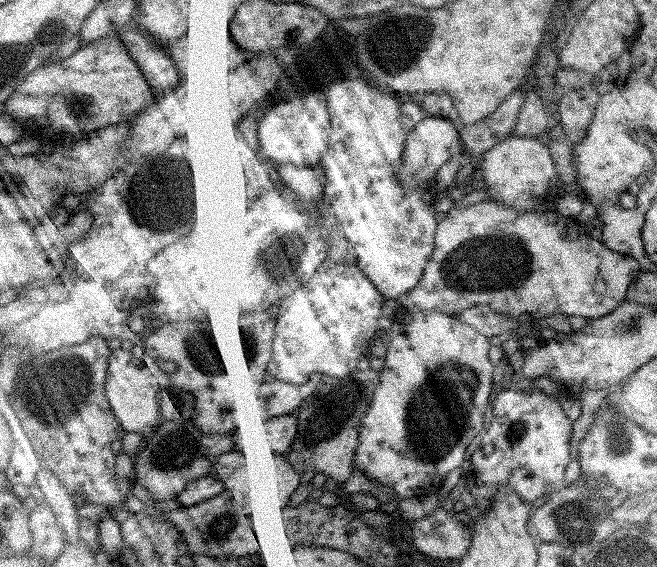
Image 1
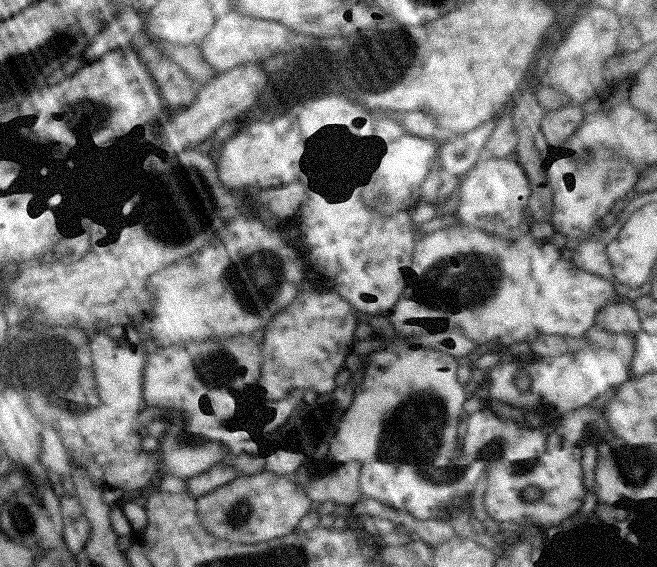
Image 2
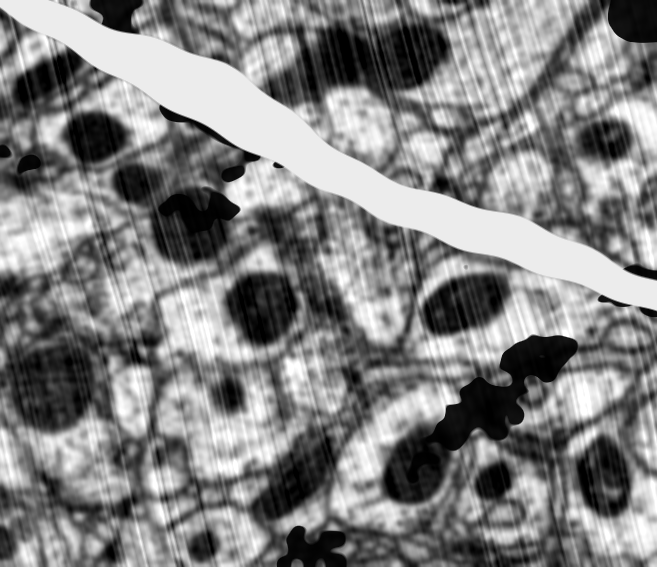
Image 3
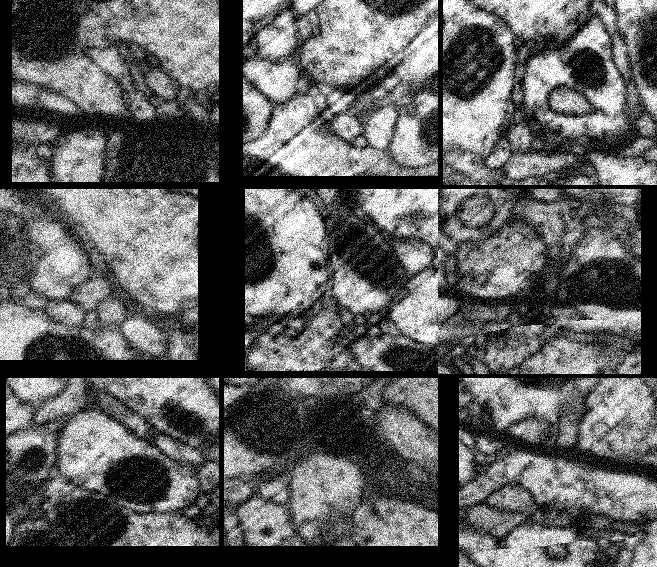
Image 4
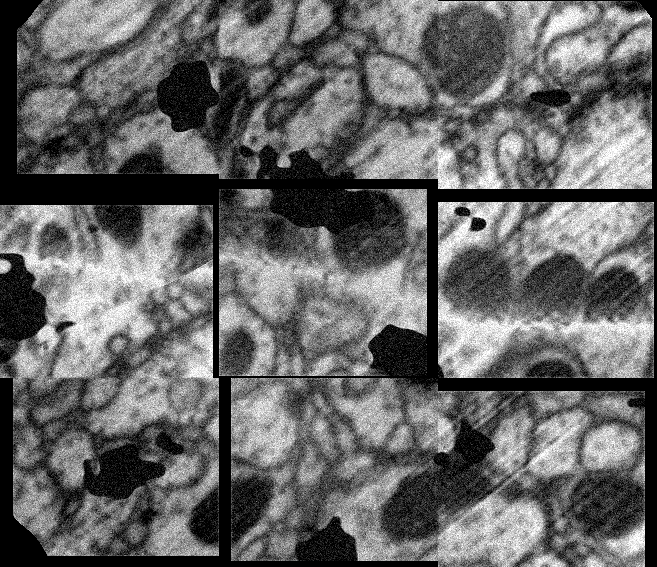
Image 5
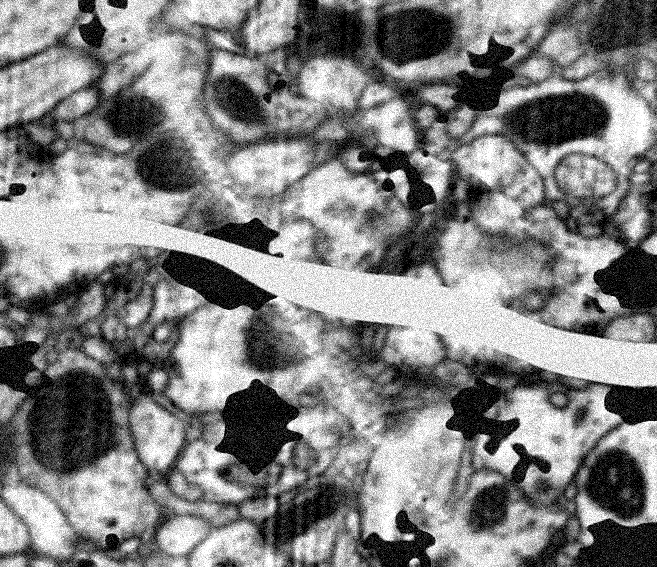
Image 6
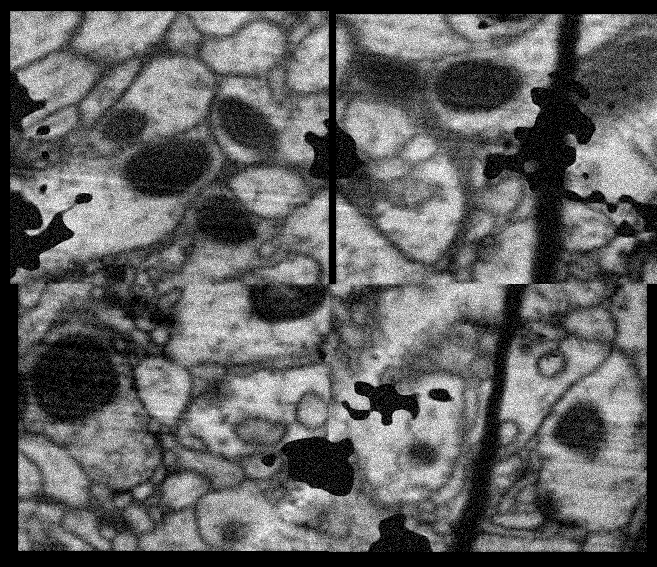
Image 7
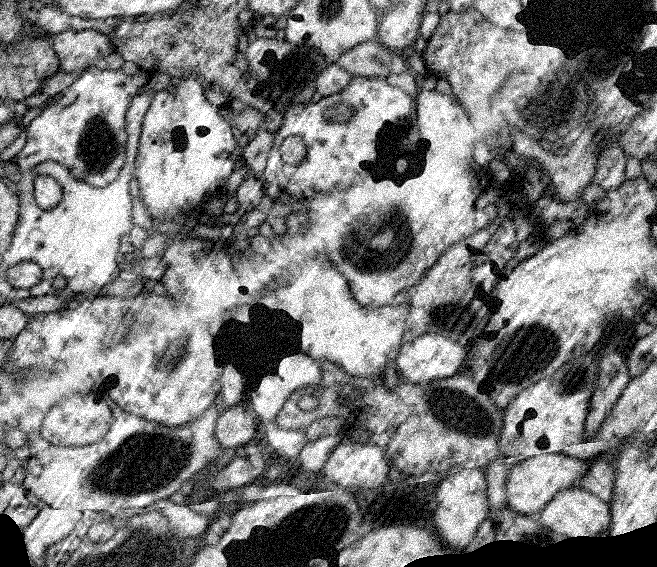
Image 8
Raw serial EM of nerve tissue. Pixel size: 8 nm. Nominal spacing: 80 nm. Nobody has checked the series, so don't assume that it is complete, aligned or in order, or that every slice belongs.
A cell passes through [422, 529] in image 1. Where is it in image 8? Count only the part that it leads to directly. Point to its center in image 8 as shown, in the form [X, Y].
[79, 49]

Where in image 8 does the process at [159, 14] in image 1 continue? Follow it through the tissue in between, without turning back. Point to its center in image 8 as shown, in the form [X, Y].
[577, 514]

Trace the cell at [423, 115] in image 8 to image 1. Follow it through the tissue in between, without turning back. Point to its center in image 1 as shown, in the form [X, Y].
[133, 385]

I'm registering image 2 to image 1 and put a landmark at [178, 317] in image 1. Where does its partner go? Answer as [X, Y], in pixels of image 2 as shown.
[181, 332]

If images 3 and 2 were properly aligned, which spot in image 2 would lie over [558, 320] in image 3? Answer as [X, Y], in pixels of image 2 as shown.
[546, 306]

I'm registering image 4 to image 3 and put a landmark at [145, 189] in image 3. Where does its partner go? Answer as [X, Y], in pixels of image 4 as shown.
[85, 532]

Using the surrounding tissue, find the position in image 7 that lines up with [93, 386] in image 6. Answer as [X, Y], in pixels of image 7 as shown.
[94, 344]

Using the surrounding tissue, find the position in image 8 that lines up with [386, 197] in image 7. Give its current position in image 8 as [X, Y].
[321, 396]

